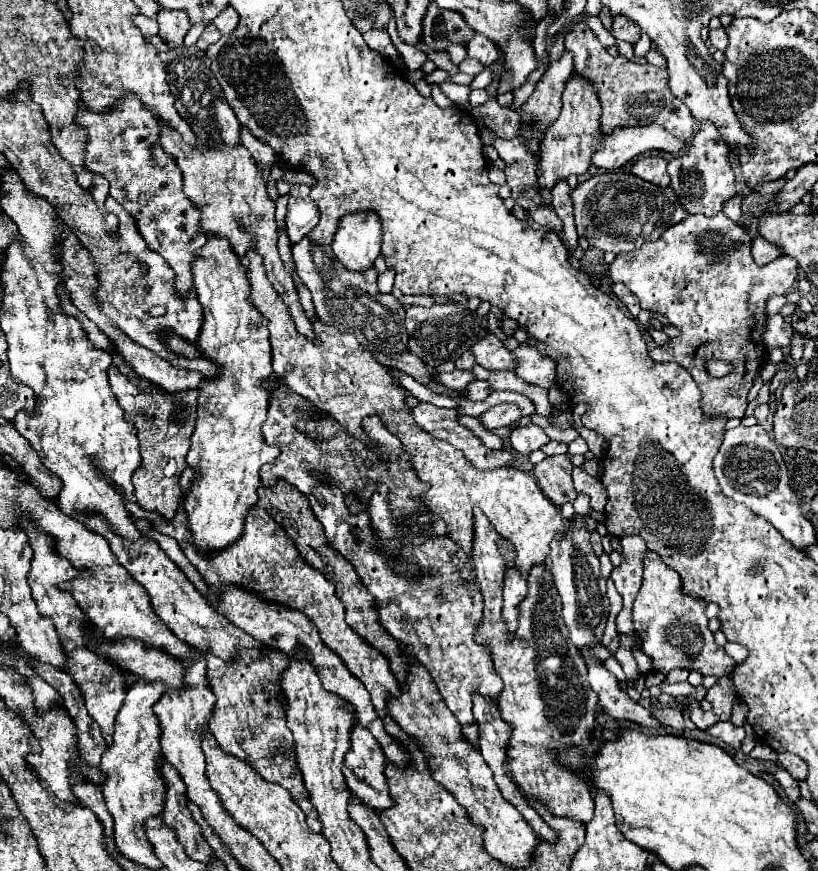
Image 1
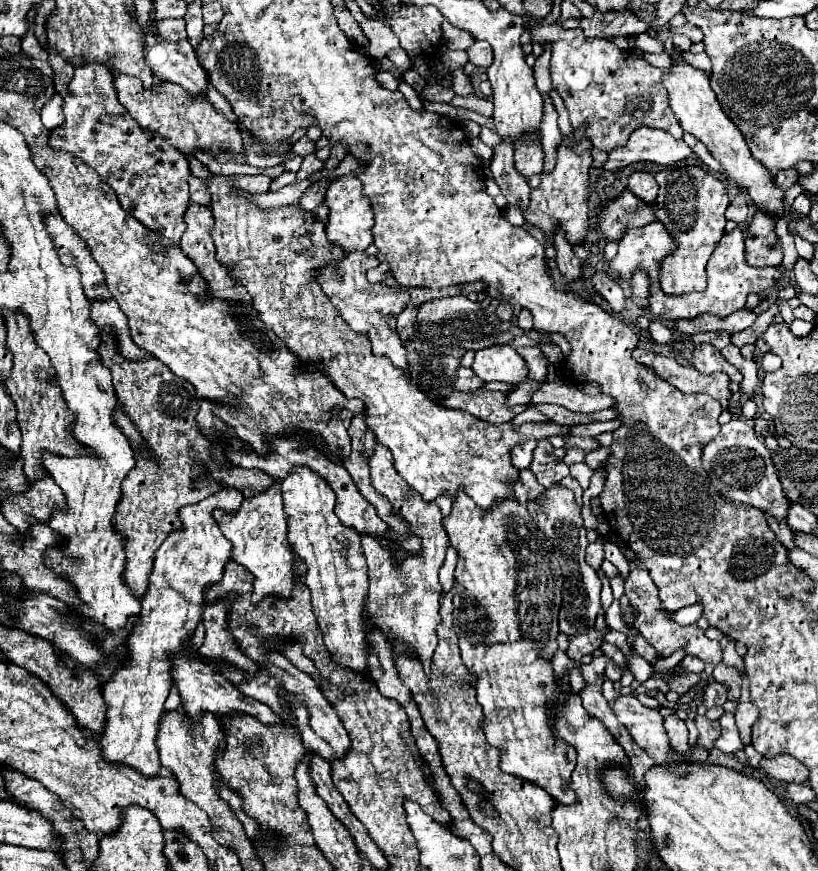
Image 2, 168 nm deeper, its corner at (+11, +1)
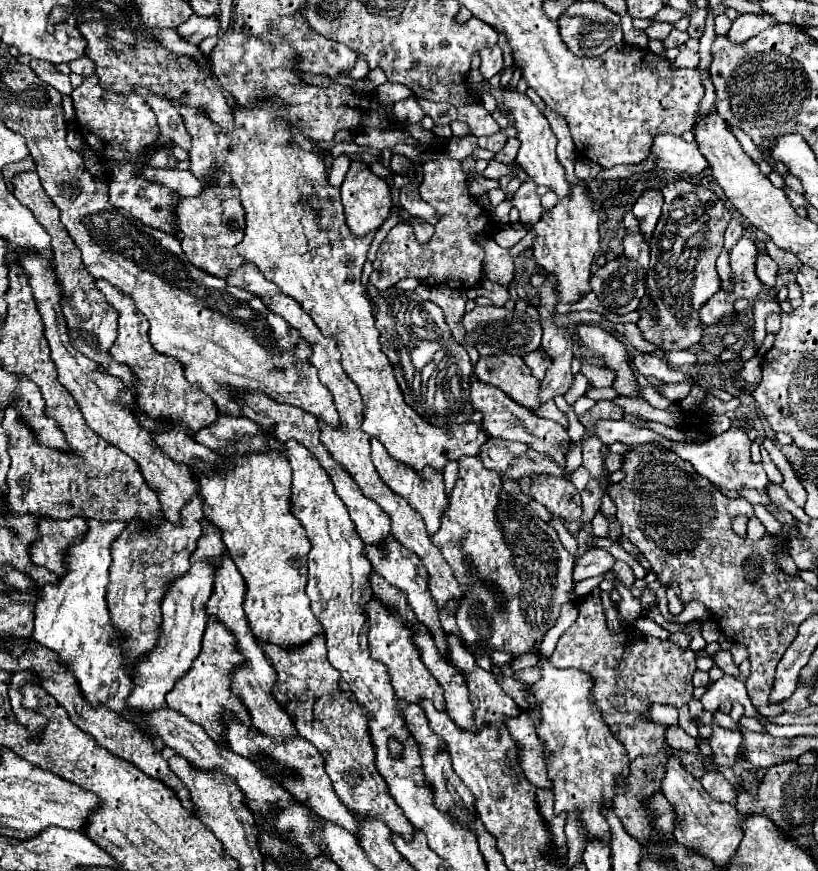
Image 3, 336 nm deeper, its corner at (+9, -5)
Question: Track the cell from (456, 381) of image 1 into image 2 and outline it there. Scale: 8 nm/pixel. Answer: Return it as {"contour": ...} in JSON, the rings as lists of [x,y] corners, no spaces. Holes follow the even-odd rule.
{"contour":[[[458,367],[456,369],[456,379],[454,379],[454,389],[458,391],[476,391],[484,385],[484,381],[480,377],[474,375],[472,369],[466,369],[466,367]]]}

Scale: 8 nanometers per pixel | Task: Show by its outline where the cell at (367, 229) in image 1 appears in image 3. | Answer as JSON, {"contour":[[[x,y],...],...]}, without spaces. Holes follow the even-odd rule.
{"contour":[[[360,159],[352,161],[350,171],[348,171],[348,175],[346,175],[340,191],[342,191],[344,211],[346,211],[346,223],[348,223],[348,227],[352,229],[354,235],[364,237],[364,235],[368,235],[370,231],[378,229],[378,227],[386,221],[386,217],[388,217],[388,213],[390,213],[390,207],[392,207],[390,187],[388,187],[388,183],[386,183],[384,179],[380,179],[378,175],[374,175],[374,173],[370,171],[368,163],[364,163],[364,161],[360,161]]]}

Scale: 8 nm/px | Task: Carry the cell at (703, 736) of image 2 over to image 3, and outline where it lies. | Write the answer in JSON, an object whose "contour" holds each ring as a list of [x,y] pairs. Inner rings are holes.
{"contour":[[[714,727],[714,733],[710,737],[710,747],[714,751],[714,763],[732,767],[740,759],[742,751],[742,733],[740,731],[728,731],[722,727]]]}

